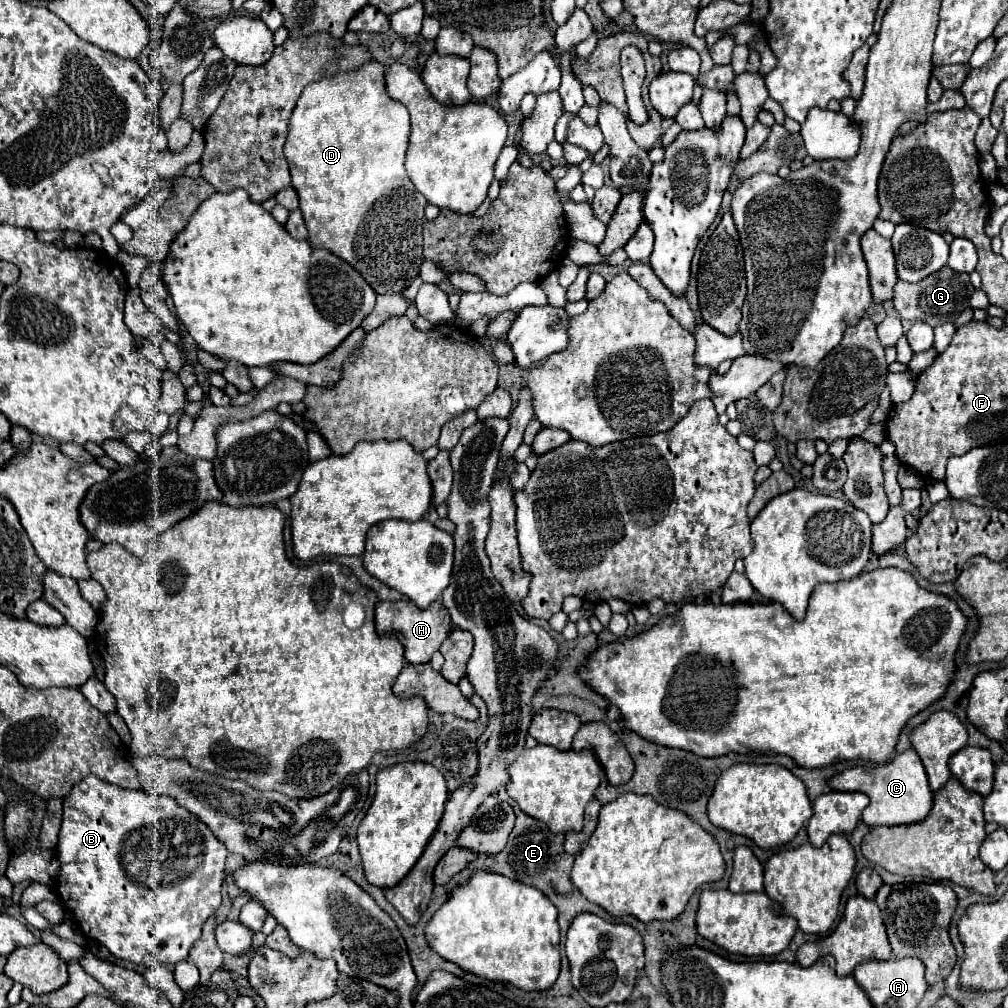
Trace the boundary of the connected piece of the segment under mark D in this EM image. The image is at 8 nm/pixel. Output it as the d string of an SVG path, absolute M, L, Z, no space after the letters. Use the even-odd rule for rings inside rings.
M367 62L353 74L339 72L309 84L289 118L285 158L291 166L291 186L299 196L299 210L309 230L307 242L349 262L375 294L403 292L417 278L423 262L421 230L427 200L415 190L405 170L409 134L409 112L387 96L385 66L379 62Z

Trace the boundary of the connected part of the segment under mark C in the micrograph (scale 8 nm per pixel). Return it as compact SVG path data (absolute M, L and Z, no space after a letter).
M913 748L873 768L859 766L859 768L845 769L829 780L829 788L839 792L847 790L865 792L869 796L869 806L863 810L863 822L867 826L895 826L895 824L921 822L933 806L933 792L929 788L923 762Z

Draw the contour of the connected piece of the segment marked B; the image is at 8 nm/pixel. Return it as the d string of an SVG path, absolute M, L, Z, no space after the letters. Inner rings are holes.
M95 776L83 778L83 782L75 784L73 790L63 798L63 824L59 830L59 842L55 848L55 856L59 860L59 872L51 882L51 888L55 890L59 902L67 908L73 924L87 936L97 940L101 946L105 946L113 956L133 962L137 966L155 966L155 964L177 964L189 956L191 946L199 940L203 924L207 918L215 916L217 908L221 906L221 886L225 878L225 858L227 848L213 836L213 832L189 810L175 804L169 796L151 796L143 790L123 790L117 786L111 786L109 782L101 782Z

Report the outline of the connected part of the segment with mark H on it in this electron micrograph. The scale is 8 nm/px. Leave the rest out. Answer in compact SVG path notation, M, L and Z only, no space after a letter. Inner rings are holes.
M407 598L399 602L379 602L375 608L375 624L379 634L391 634L403 644L405 660L409 664L427 664L431 660L431 654L439 650L441 642L451 632L451 618L441 602L433 602L427 610L419 610Z

